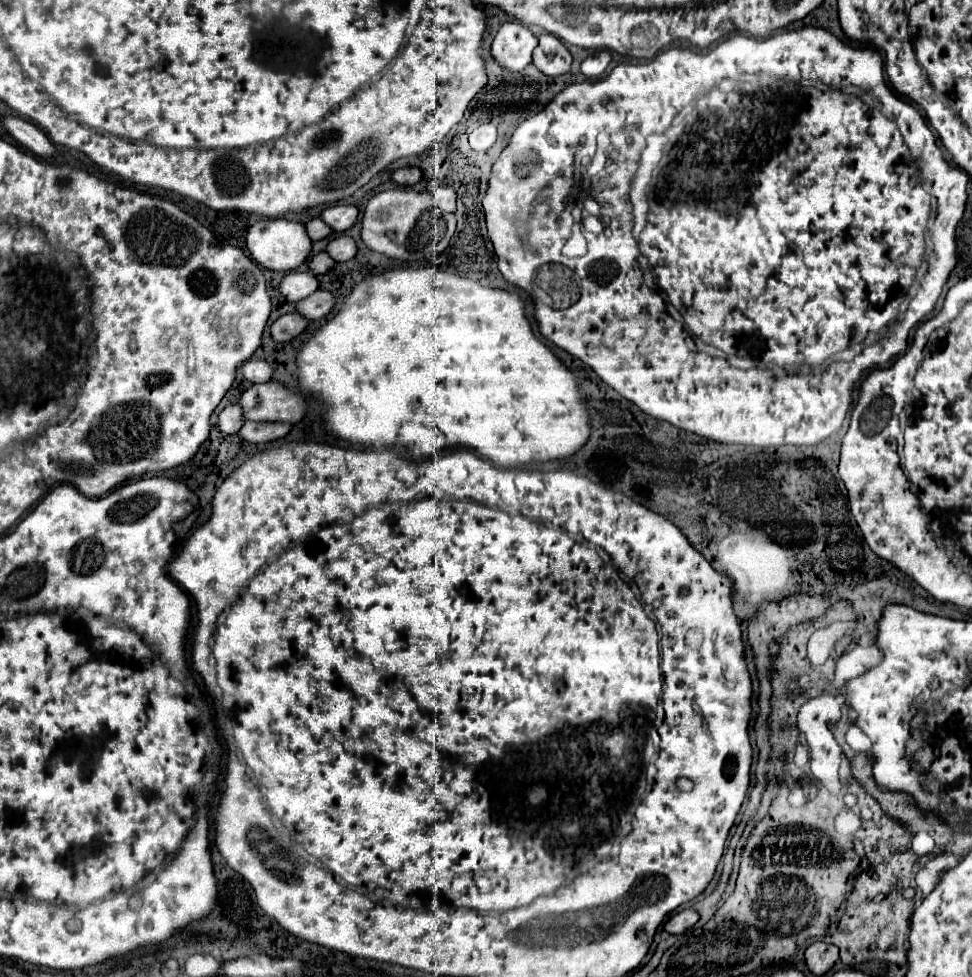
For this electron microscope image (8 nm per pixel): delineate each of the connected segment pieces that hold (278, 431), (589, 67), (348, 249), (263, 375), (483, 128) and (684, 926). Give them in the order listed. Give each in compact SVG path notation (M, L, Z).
M245 422L237 434L251 444L267 444L267 442L273 442L273 440L287 436L289 430L291 430L291 426L285 426L281 422L271 422L271 424Z
M601 50L597 54L587 56L581 62L581 72L585 76L589 76L589 78L599 78L605 72L605 68L609 66L609 62L611 62L611 52L609 50Z
M337 236L337 238L333 238L333 240L327 244L325 252L327 252L335 262L345 262L345 260L355 258L355 254L357 254L357 244L355 244L355 240L349 238L349 236Z
M247 360L243 366L241 366L241 372L243 372L243 378L251 384L259 384L259 382L269 382L271 380L271 374L273 374L273 368L265 362L265 360Z
M481 124L469 134L469 146L473 150L485 152L495 144L495 138L497 138L497 128L493 124Z
M685 908L685 910L679 910L677 914L673 914L665 924L663 924L663 930L669 932L669 934L683 934L687 932L695 922L699 920L699 914L693 910L693 908Z

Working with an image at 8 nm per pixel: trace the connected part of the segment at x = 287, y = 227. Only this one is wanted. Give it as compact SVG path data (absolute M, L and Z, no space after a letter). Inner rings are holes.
M267 218L267 220L259 220L255 222L249 232L247 232L247 248L253 256L253 260L269 270L295 270L299 268L309 252L311 252L311 240L305 232L305 226L301 222L291 222L285 218Z

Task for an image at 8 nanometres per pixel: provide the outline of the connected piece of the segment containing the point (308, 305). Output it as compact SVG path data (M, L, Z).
M317 290L309 298L299 300L295 304L295 308L297 308L297 314L303 316L305 320L319 320L319 318L323 318L323 316L327 316L331 312L333 304L335 304L335 300L333 300L331 292Z

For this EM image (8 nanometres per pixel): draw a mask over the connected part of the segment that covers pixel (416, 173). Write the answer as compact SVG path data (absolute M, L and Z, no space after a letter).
M399 168L393 172L391 178L399 186L413 186L421 180L421 170L419 168Z

